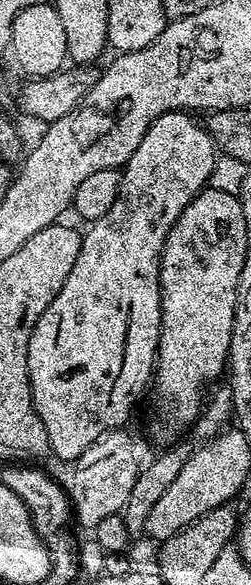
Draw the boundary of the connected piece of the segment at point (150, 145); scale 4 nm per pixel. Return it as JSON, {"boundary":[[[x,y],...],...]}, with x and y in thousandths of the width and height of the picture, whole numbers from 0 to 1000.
{"boundary":[[[665,190],[562,234],[562,248],[514,268],[514,275],[482,287],[482,316],[466,330],[466,344],[450,344],[450,352],[434,356],[434,364],[418,371],[375,376],[363,388],[331,402],[331,417],[323,432],[307,432],[307,446],[291,446],[291,460],[275,474],[259,474],[259,487],[243,487],[243,501],[211,508],[195,528],[163,535],[131,569],[116,576],[116,651],[124,653],[124,677],[131,692],[147,699],[147,713],[179,726],[179,740],[195,740],[195,761],[203,762],[199,776],[223,778],[235,785],[279,785],[303,788],[327,781],[363,761],[402,750],[414,742],[458,732],[486,732],[498,720],[522,709],[522,701],[554,689],[554,680],[570,675],[570,667],[594,662],[618,639],[618,622],[633,603],[633,571],[641,569],[641,508],[633,506],[633,441],[649,436],[649,421],[673,405],[673,391],[721,371],[737,350],[769,344],[793,328],[813,325],[841,311],[849,282],[865,270],[865,253],[841,238],[841,227],[825,222],[805,209],[789,210],[773,195],[737,190]]]}

